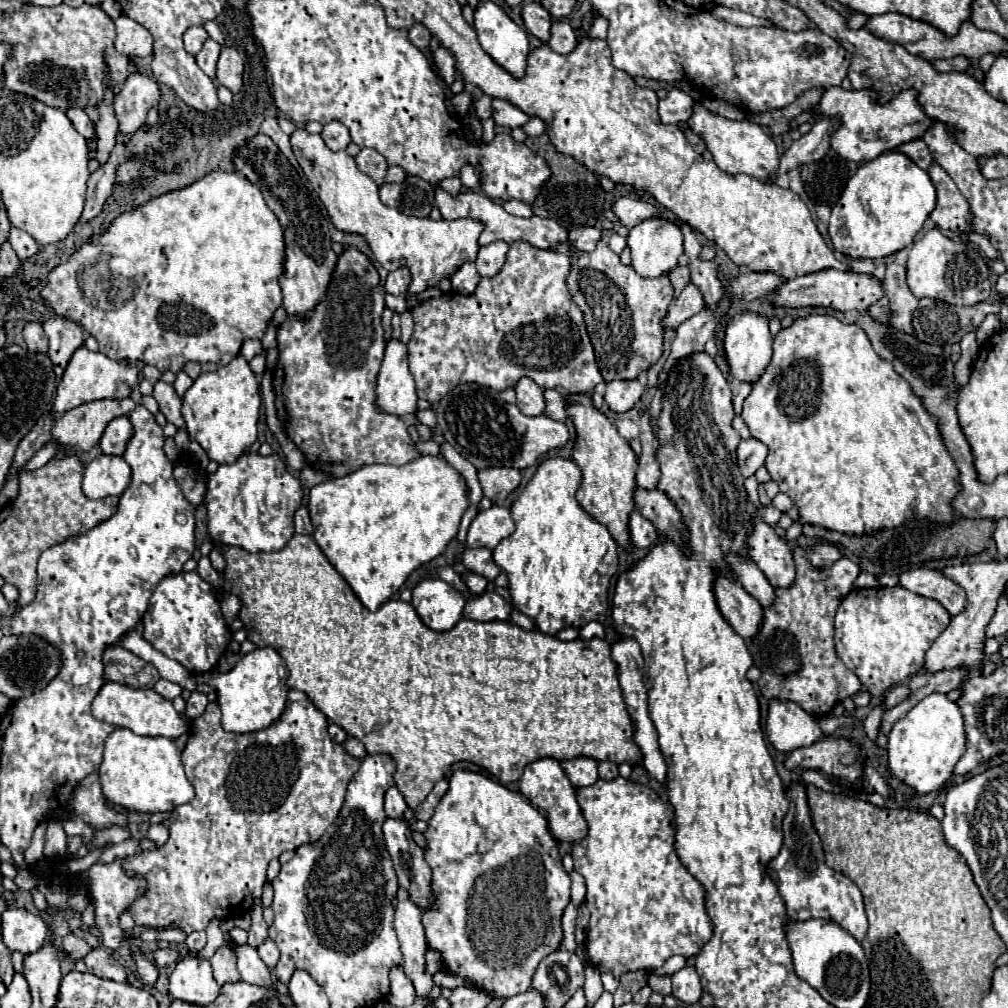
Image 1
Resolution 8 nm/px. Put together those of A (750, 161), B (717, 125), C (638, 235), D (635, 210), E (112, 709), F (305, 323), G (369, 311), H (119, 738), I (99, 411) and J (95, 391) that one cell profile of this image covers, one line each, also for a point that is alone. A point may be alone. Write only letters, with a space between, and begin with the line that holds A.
A B
C
D
E
F G
H
I
J

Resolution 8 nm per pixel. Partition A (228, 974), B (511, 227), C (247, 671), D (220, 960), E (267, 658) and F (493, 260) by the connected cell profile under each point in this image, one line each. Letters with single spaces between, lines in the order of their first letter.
A D
B
C E
F

